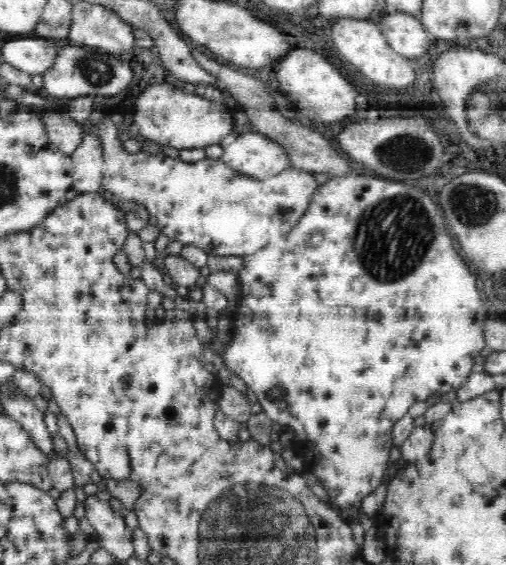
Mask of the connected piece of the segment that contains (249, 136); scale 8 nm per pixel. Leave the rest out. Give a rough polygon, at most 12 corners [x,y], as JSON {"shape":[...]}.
{"shape":[[250,128],[224,144],[221,159],[267,180],[291,166],[285,148]]}

